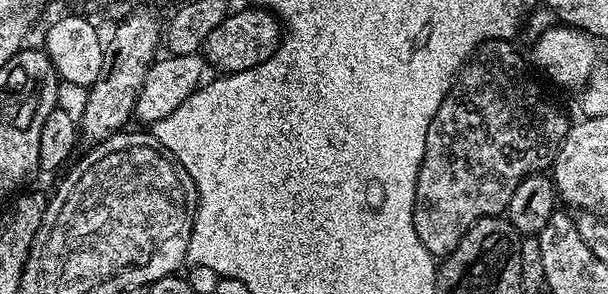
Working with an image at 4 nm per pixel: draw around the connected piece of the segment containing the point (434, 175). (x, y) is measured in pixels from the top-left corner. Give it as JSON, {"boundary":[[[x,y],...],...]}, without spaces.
{"boundary":[[[488,39],[473,51],[446,93],[434,121],[426,133],[426,153],[416,178],[416,196],[412,220],[418,241],[434,257],[451,253],[462,237],[480,219],[500,217],[507,212],[514,189],[528,175],[551,168],[570,126],[550,100],[544,99],[540,87],[528,76],[524,59],[506,39]]]}

